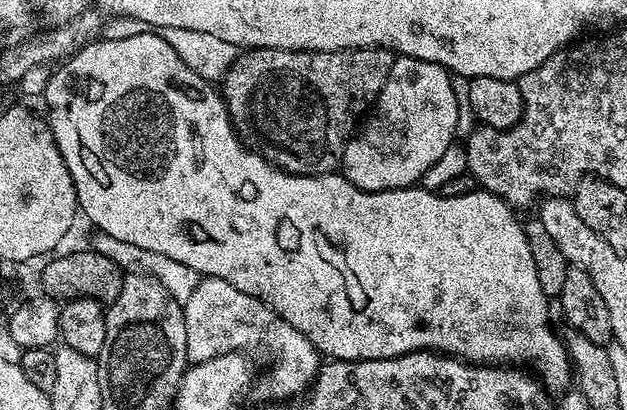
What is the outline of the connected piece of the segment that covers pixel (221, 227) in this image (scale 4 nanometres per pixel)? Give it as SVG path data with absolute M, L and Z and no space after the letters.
M141 31L141 32L145 32L145 33L133 33L133 34L131 34L131 35L130 35L130 37L117 37L117 38L115 38L115 39L114 39L114 41L105 41L105 40L106 40L106 39L98 39L98 40L96 40L96 41L91 41L91 42L89 42L89 44L87 44L87 45L85 45L85 46L84 46L84 47L83 47L83 48L81 48L81 49L78 49L78 50L77 50L77 52L76 52L76 53L74 53L74 54L73 54L73 56L72 56L72 57L70 57L70 58L68 58L68 59L65 59L65 60L63 60L63 61L61 61L61 62L60 62L60 64L58 64L58 65L57 65L57 66L56 66L56 68L54 68L54 69L53 69L53 70L52 70L52 72L50 72L50 74L49 74L49 82L48 82L48 83L47 83L47 85L46 85L46 87L45 87L45 91L44 91L44 94L43 94L43 102L44 102L44 101L45 101L45 109L46 109L46 111L45 111L45 110L44 110L44 112L45 112L45 113L46 113L46 114L47 114L47 120L48 120L48 122L49 122L49 130L50 130L50 131L52 131L52 132L53 132L53 138L54 138L54 139L55 139L55 143L56 143L56 144L57 144L57 146L58 146L58 147L59 147L59 151L60 151L60 152L61 152L61 154L62 154L62 155L63 155L63 159L64 159L64 160L65 160L65 166L66 166L66 167L67 167L67 171L71 171L71 179L72 179L72 180L73 180L73 182L74 182L74 183L75 183L75 191L76 191L76 192L77 192L77 203L78 203L78 206L79 206L79 209L80 209L80 212L81 212L81 213L82 213L82 214L83 214L83 217L86 217L86 219L87 219L87 220L89 220L89 221L94 221L94 223L95 223L95 224L97 224L97 226L96 226L96 228L97 228L97 229L98 229L98 230L100 230L100 232L103 232L103 233L106 233L106 234L107 234L107 235L111 235L111 236L112 236L112 237L114 237L114 238L115 238L115 239L119 239L119 240L120 240L120 241L126 241L126 242L127 242L127 243L131 243L131 244L132 244L132 245L134 245L134 246L135 246L135 247L139 247L139 248L140 248L140 249L142 249L142 250L143 250L143 251L151 251L151 252L152 252L152 253L158 253L158 254L159 254L159 255L167 255L167 259L175 259L175 263L183 263L183 267L191 267L191 271L195 271L195 272L196 272L196 273L198 273L198 275L200 275L200 276L201 276L201 277L218 277L218 278L219 278L219 279L223 279L223 280L224 280L224 281L229 281L229 282L230 282L230 283L231 283L231 287L235 287L235 288L236 288L236 289L238 289L238 290L239 290L239 291L243 291L243 292L244 292L244 293L246 293L246 294L247 294L247 295L251 295L251 296L252 296L252 297L258 297L258 298L259 298L259 300L261 300L261 301L262 301L262 302L263 302L263 303L267 303L267 304L268 304L268 305L270 305L270 307L271 307L271 308L273 308L273 310L275 310L275 311L276 311L276 313L278 313L278 314L279 314L279 315L280 315L280 316L281 316L281 317L282 317L282 318L283 318L283 319L287 319L287 323L291 323L291 327L295 327L295 331L299 331L299 332L300 332L300 333L302 333L302 334L303 334L303 335L307 335L307 339L308 339L308 340L309 340L309 341L310 341L310 342L311 342L311 344L312 344L312 345L314 345L314 346L315 346L315 348L316 348L316 349L318 349L318 351L320 351L320 352L321 352L321 353L322 353L322 354L324 354L324 356L325 356L325 357L326 357L326 358L329 358L329 359L336 359L336 360L339 360L339 361L370 361L370 360L371 360L371 359L391 359L391 358L392 358L392 357L402 357L402 356L403 356L403 355L407 355L407 354L408 354L408 353L420 353L420 352L422 352L422 351L436 351L436 352L438 352L438 353L444 353L444 354L446 354L446 355L448 355L448 356L450 356L450 357L455 357L455 358L458 358L458 359L460 359L460 360L462 360L462 361L467 361L467 362L470 362L470 363L480 363L480 364L483 364L483 365L496 365L496 364L498 364L498 363L508 363L508 364L509 364L509 365L510 365L510 366L513 366L513 367L521 367L521 366L524 366L524 365L526 365L526 366L528 366L528 368L529 368L529 369L530 369L530 370L532 370L532 372L533 372L533 373L534 373L534 374L536 374L536 376L537 376L537 377L538 377L538 378L539 378L539 380L540 380L540 382L541 382L541 384L542 384L542 385L544 385L544 386L545 386L545 388L546 388L546 390L549 390L549 391L553 391L553 388L555 388L555 387L556 387L556 385L558 385L558 387L559 387L559 388L561 388L561 389L565 389L565 388L567 388L567 387L568 387L568 385L569 385L569 388L570 388L570 385L571 385L571 382L572 382L572 381L573 381L573 365L572 365L572 364L571 364L571 363L570 363L570 362L569 362L569 356L568 356L568 355L567 355L567 351L566 351L566 350L565 350L565 343L564 343L564 340L562 340L562 338L561 338L561 337L560 337L560 336L559 336L559 333L556 333L556 331L555 331L555 330L553 330L553 329L552 329L552 327L551 327L551 326L549 326L549 305L551 305L551 301L550 301L550 298L548 298L548 297L546 297L546 295L545 295L545 292L544 292L544 291L543 291L543 287L539 287L539 279L538 279L538 277L537 277L537 276L536 276L536 275L535 275L535 263L534 263L534 261L533 261L533 260L532 260L532 259L531 259L531 247L527 247L527 235L526 235L526 234L525 234L525 226L524 226L524 224L522 224L522 222L521 222L521 221L520 221L520 220L519 220L519 221L518 221L518 222L517 222L517 217L518 217L518 214L517 214L517 213L516 213L516 212L514 212L514 210L512 210L512 209L510 209L510 208L509 208L509 206L508 206L508 205L506 205L506 204L505 204L505 202L504 202L504 201L500 201L500 200L499 200L499 198L498 198L498 197L497 197L497 196L496 196L496 195L495 195L495 194L493 194L493 193L486 193L486 192L484 192L484 191L476 191L476 192L477 192L477 193L461 193L461 194L459 194L459 195L458 195L458 197L441 197L441 196L445 196L445 195L438 195L438 194L437 194L437 193L436 193L436 192L433 192L433 191L430 191L430 190L428 190L428 189L426 189L426 188L424 188L424 187L410 187L410 188L407 188L407 189L386 189L386 190L385 190L385 192L383 192L383 193L367 193L367 192L365 192L365 190L364 190L364 189L356 189L356 188L355 188L355 187L354 187L354 186L353 186L353 184L352 184L352 183L350 183L350 181L349 181L349 180L347 180L347 179L346 179L346 177L344 177L344 175L342 175L342 174L341 174L341 173L340 173L340 172L337 172L337 171L334 171L334 172L331 172L331 173L324 173L324 174L323 174L323 175L319 175L319 176L318 176L318 177L300 177L300 176L299 176L299 175L295 175L295 174L294 174L294 173L285 173L285 172L283 172L283 171L282 171L282 169L277 169L277 168L276 168L276 167L275 167L275 166L274 166L274 165L272 165L272 164L271 164L271 163L270 163L270 162L269 162L269 161L264 161L264 159L262 159L262 158L261 158L261 157L260 157L260 155L259 155L259 154L257 154L257 153L255 153L255 152L253 152L253 150L252 150L252 149L247 149L247 148L245 148L245 146L244 146L244 145L242 145L242 143L241 143L241 139L240 139L240 137L238 137L238 136L237 136L237 133L236 133L236 132L235 132L235 131L234 131L234 130L233 130L233 123L232 123L232 121L230 121L230 120L229 120L229 113L228 113L228 111L226 111L226 109L225 109L225 99L224 99L224 96L222 96L222 94L221 94L221 93L220 93L220 92L218 92L218 90L217 90L217 93L216 93L216 91L215 91L215 90L213 90L213 89L216 89L216 88L214 88L214 86L213 86L213 85L212 85L212 84L210 84L210 82L207 82L207 81L204 81L204 79L202 79L202 78L201 78L201 77L200 77L200 76L199 76L199 75L195 75L195 71L191 71L191 67L187 67L187 63L183 63L183 59L179 59L179 55L175 55L175 51L174 51L174 50L173 50L173 48L171 48L171 46L169 46L169 44L168 44L168 43L166 43L166 42L165 42L165 40L163 40L163 39L162 39L162 38L161 38L161 34L160 34L160 32L157 32L157 31Z

